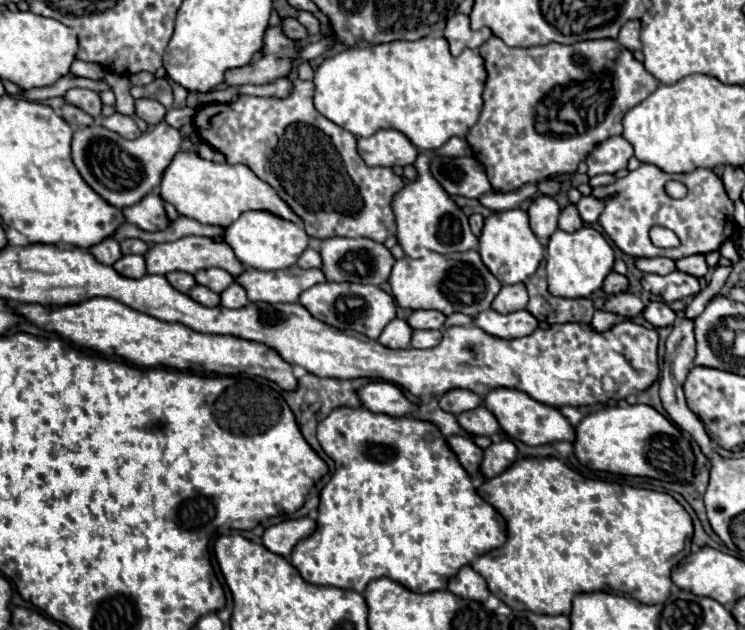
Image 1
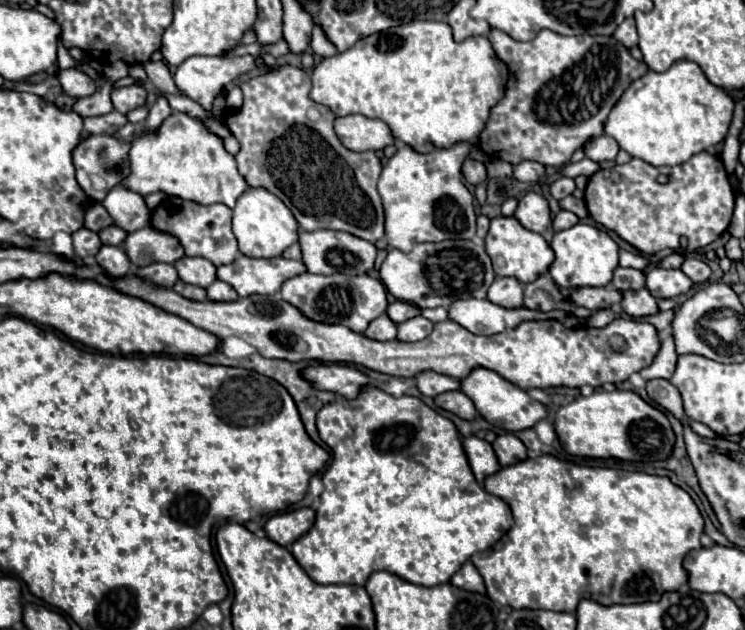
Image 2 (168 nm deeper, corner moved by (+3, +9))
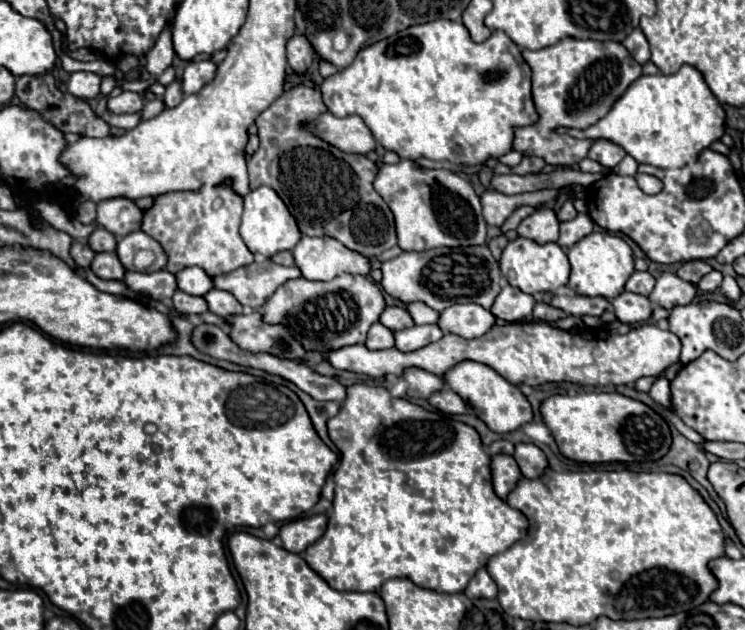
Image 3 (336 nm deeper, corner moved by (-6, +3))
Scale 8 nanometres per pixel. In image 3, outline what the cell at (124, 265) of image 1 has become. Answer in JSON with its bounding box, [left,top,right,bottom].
[90,252,126,280]

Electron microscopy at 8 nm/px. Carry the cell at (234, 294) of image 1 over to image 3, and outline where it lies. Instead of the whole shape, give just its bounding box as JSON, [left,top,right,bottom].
[204,288,242,318]

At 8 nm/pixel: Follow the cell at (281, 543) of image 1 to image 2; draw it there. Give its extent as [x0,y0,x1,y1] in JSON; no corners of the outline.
[265,508,315,546]

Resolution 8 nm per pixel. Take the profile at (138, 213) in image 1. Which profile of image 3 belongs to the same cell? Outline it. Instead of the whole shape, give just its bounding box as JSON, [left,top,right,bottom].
[96,198,142,238]

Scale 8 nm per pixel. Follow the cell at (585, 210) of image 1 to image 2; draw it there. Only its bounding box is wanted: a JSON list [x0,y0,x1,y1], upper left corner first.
[559,196,587,220]

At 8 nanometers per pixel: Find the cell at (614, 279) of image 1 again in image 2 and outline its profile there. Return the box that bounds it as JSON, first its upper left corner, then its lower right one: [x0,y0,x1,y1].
[611,266,645,292]

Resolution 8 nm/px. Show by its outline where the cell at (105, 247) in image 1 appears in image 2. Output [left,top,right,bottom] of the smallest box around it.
[71,228,101,264]

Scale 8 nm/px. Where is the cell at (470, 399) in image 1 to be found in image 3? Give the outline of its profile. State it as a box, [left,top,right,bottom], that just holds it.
[402,368,444,398]

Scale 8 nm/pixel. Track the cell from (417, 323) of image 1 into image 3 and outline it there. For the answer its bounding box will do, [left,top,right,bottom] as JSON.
[380,306,414,332]

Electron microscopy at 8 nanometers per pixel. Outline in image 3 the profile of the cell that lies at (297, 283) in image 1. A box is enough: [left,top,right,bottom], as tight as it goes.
[214,260,302,308]

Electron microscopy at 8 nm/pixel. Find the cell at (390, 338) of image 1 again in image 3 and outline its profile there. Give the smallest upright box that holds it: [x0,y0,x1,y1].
[366,322,394,350]

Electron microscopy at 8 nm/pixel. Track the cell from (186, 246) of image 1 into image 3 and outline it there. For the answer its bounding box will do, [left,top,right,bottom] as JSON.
[116,232,166,270]

